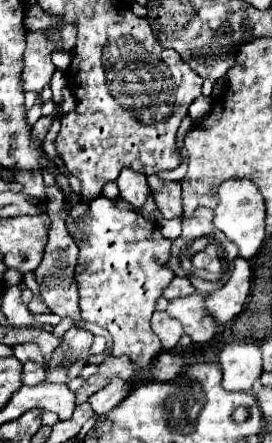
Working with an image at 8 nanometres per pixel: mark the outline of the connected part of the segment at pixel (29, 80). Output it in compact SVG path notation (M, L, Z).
M31 31L27 33L27 49L25 49L25 69L23 69L23 89L41 93L43 87L51 81L55 73L55 65L51 63L51 55L61 51L61 41L51 41L47 31Z

